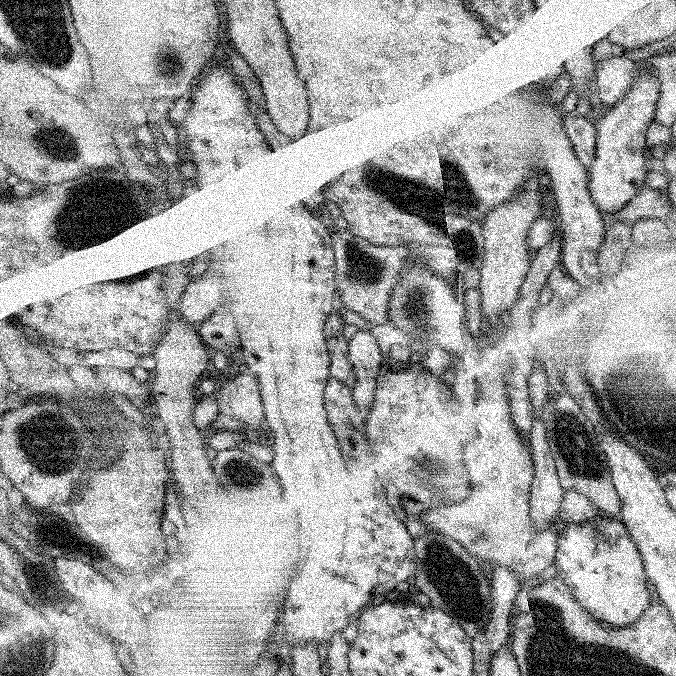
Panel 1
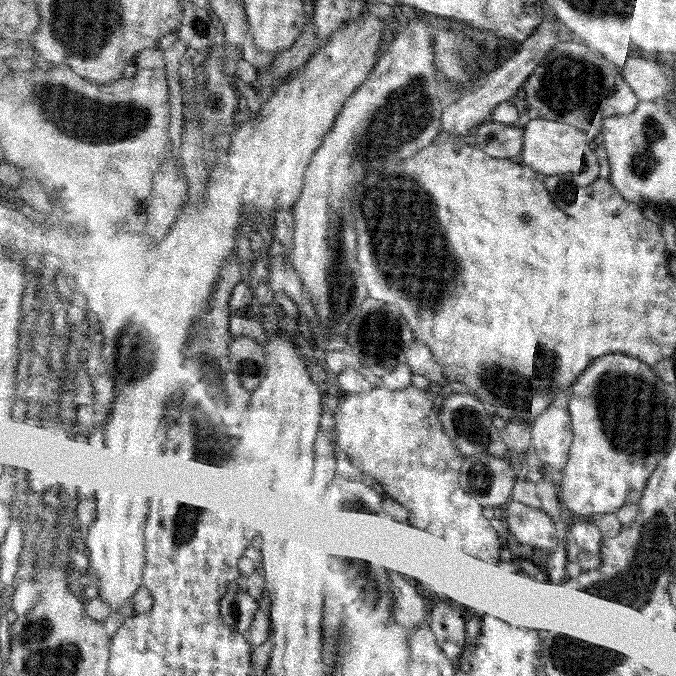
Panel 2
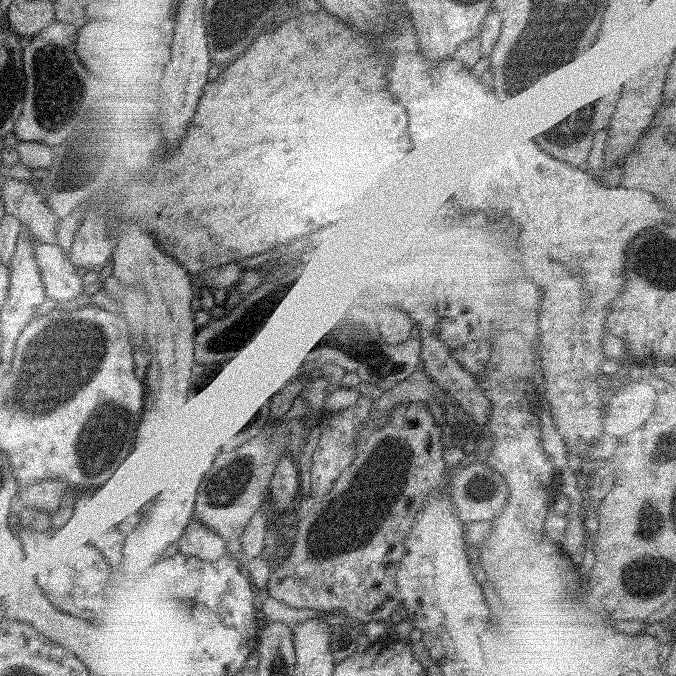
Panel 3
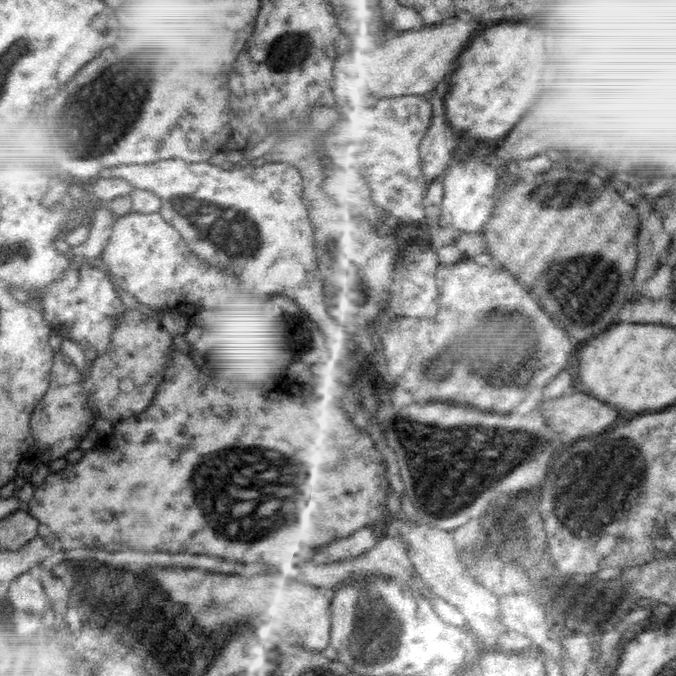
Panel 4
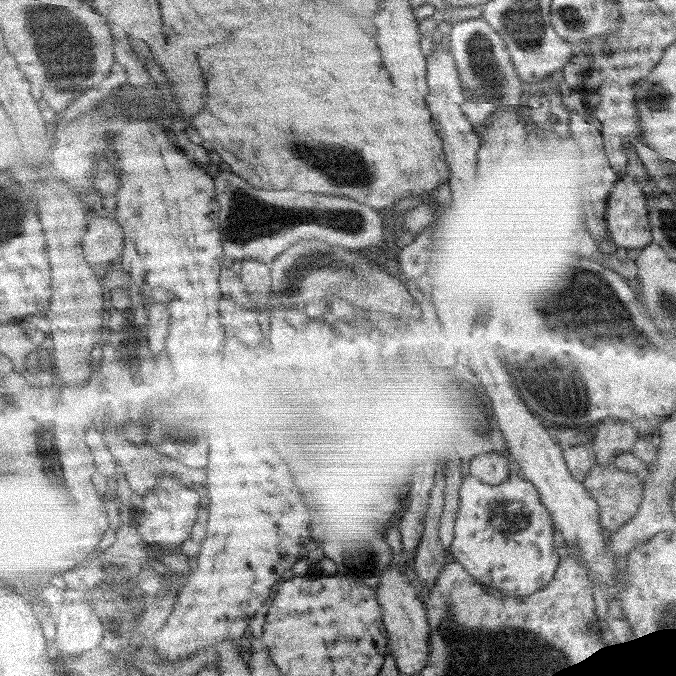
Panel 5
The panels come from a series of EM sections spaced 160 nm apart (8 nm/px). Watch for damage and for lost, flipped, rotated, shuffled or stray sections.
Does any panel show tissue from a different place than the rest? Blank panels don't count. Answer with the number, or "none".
4

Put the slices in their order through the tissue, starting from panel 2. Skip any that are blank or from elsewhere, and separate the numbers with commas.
2, 3, 5, 1

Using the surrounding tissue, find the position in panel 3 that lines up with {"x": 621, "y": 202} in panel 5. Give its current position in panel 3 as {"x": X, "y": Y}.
{"x": 7, "y": 275}

